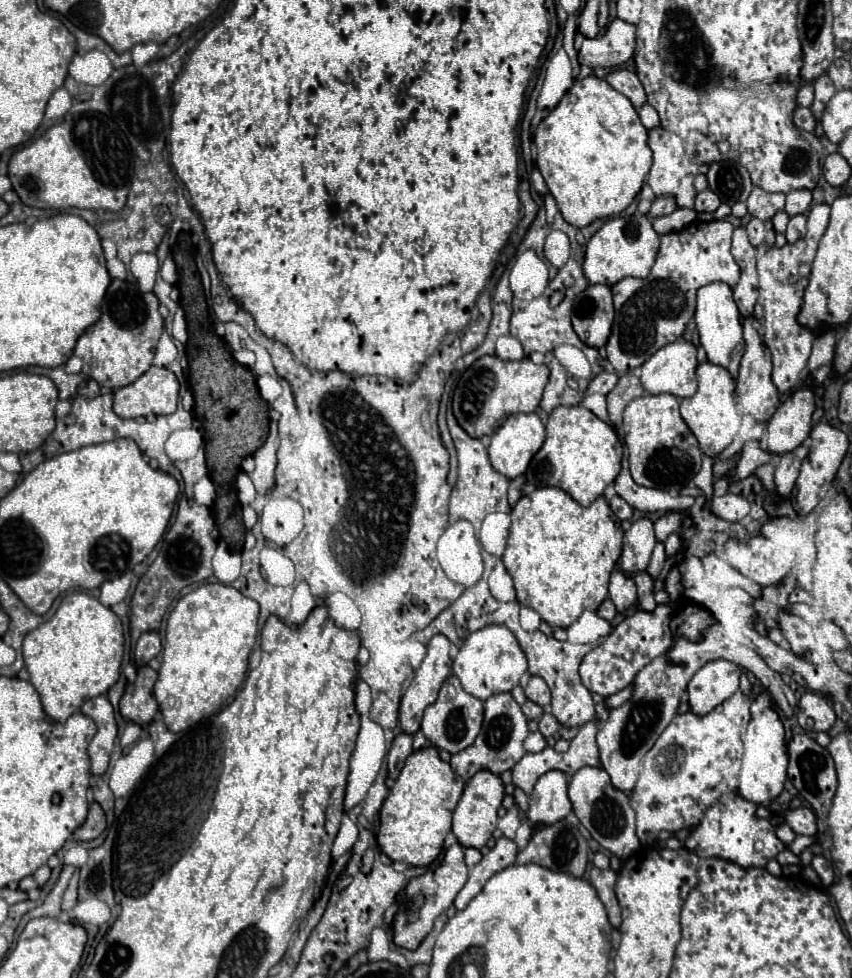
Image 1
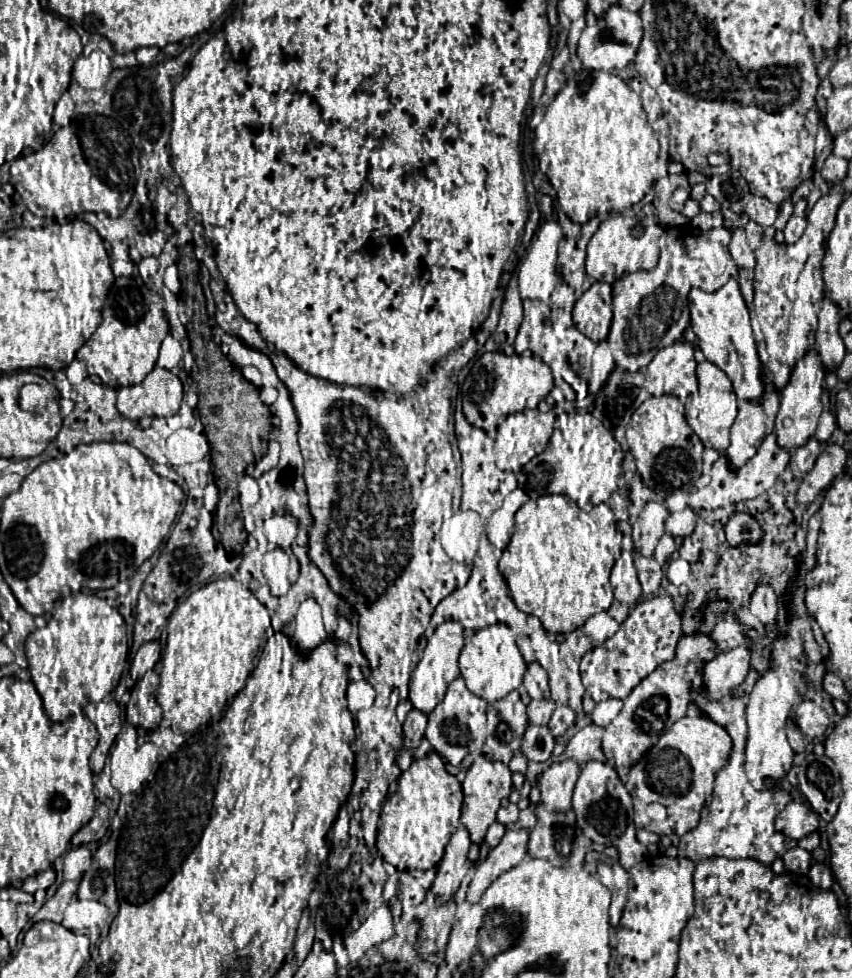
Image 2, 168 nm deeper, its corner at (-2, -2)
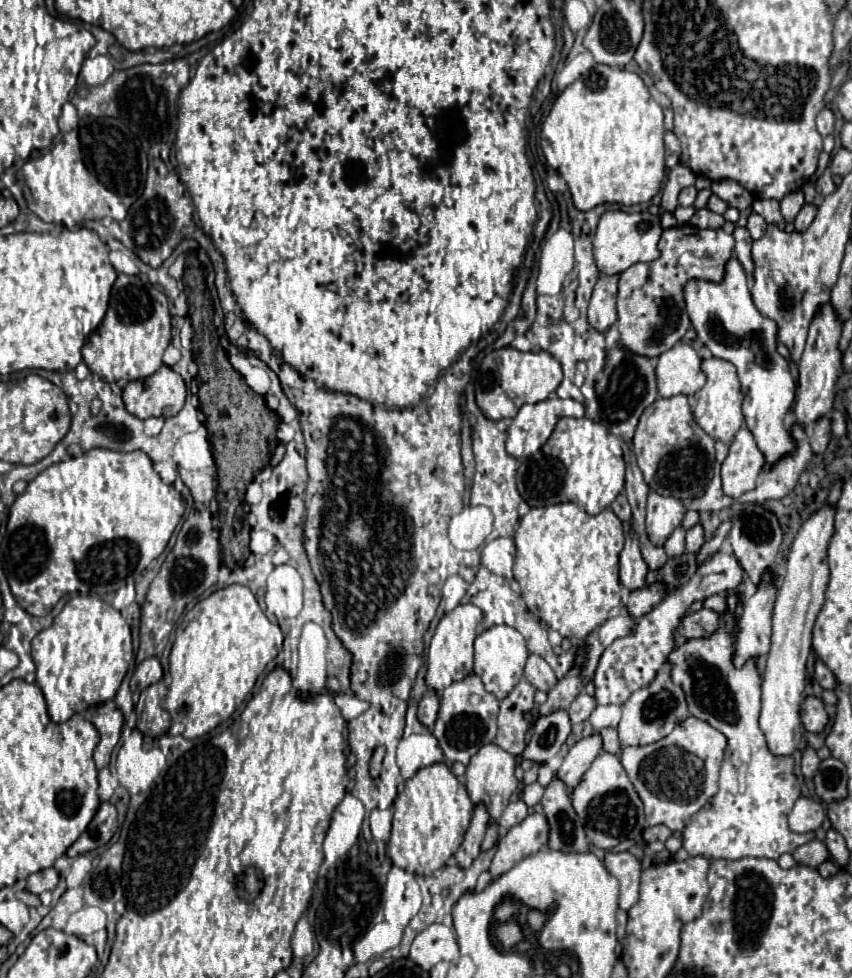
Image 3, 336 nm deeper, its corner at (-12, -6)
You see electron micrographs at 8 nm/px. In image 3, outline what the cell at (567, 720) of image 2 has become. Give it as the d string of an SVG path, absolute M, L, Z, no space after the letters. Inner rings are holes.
M579 693L579 697L571 703L569 707L569 717L571 717L571 723L583 723L585 719L589 719L589 715L593 713L595 709L595 699L589 697L587 693Z

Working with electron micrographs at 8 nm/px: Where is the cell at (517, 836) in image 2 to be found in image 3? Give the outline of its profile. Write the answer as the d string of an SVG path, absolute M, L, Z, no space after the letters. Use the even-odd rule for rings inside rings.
M531 813L519 825L511 827L497 845L497 853L489 869L491 877L497 879L497 875L509 871L509 867L525 859L525 855L535 855L543 849L547 845L547 833L549 825L543 813Z

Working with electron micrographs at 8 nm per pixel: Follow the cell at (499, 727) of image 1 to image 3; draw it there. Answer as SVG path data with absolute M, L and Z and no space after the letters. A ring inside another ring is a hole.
M521 679L515 689L501 701L501 711L497 717L497 737L495 743L509 751L511 755L521 755L525 749L525 731L527 731L527 719L525 713L533 711L535 689L527 679Z

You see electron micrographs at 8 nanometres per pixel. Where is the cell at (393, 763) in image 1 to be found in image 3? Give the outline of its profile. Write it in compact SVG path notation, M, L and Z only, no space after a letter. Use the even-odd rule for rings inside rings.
M429 691L421 701L419 701L419 711L417 711L417 719L425 725L425 727L431 727L437 719L437 713L439 713L439 697L437 693Z

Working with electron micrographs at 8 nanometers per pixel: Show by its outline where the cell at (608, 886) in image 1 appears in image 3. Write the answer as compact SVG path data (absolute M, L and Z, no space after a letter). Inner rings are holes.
M607 853L605 867L621 883L619 907L623 911L629 911L639 899L639 877L641 877L639 859L635 859L631 853Z

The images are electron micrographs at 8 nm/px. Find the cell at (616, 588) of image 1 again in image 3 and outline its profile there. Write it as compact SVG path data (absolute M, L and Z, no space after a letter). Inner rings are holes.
M631 531L625 541L625 549L621 551L621 567L619 567L619 579L621 585L629 591L641 589L647 585L647 565L639 553L639 541L637 535Z

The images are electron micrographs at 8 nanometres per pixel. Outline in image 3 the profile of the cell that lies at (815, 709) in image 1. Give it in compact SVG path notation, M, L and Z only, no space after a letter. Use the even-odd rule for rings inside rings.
M807 697L801 705L801 721L805 731L809 733L821 733L825 725L829 723L829 715L825 711L825 705L817 697Z

